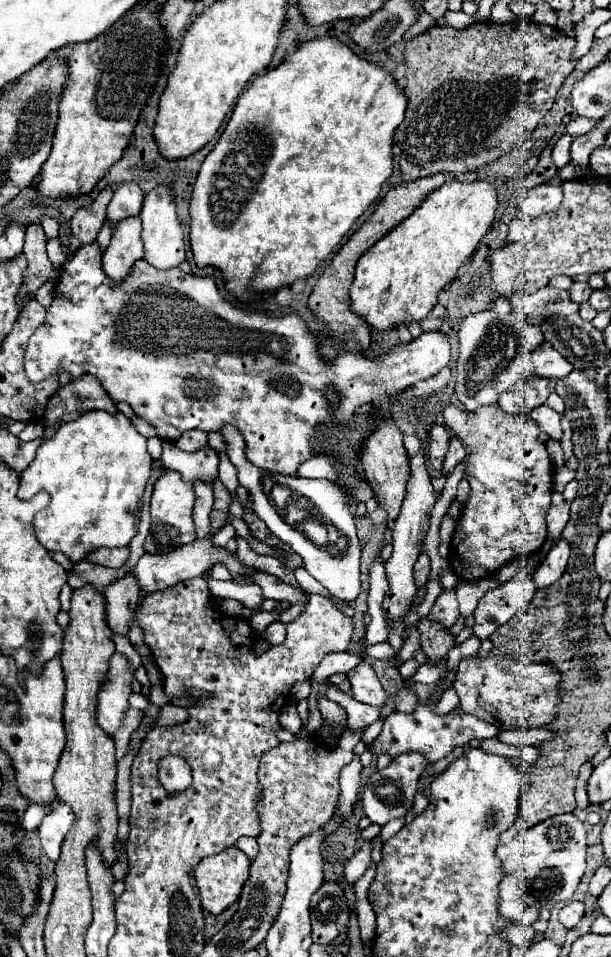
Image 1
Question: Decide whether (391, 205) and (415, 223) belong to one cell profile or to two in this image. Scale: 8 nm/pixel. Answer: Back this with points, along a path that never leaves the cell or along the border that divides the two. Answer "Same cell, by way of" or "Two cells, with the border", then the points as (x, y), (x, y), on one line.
Two cells, with the border (365, 254), (382, 236), (391, 232), (404, 218), (407, 218), (422, 203), (422, 200), (426, 199), (430, 192), (437, 190), (444, 182), (448, 181)

